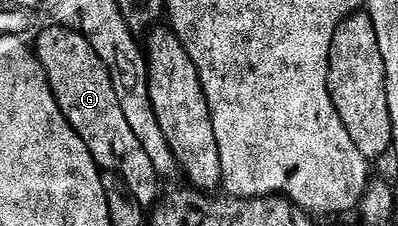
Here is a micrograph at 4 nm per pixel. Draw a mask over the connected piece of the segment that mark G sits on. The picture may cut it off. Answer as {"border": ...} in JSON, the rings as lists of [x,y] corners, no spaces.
{"border":[[[50,26],[39,36],[36,45],[38,59],[48,76],[56,104],[80,140],[84,140],[88,152],[92,152],[94,162],[103,171],[122,177],[137,205],[139,202],[147,208],[153,207],[160,197],[156,168],[152,168],[152,160],[148,160],[144,148],[140,148],[140,140],[136,140],[124,111],[120,109],[120,100],[116,100],[116,88],[112,88],[104,60],[96,56],[96,48],[92,48],[86,35],[74,30]]]}

